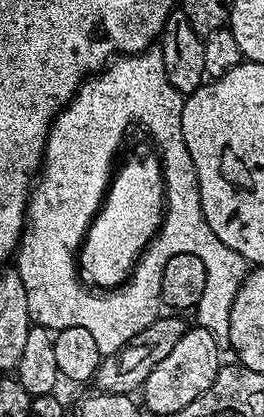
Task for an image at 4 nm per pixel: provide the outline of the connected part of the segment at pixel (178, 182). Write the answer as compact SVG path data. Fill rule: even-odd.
M151 47L144 53L131 53L129 55L119 56L117 59L111 60L101 71L87 76L86 80L79 85L78 91L74 94L73 99L59 111L58 116L55 117L54 122L51 123L50 133L46 137L46 147L42 155L40 172L37 174L36 184L30 190L30 201L26 204L26 224L22 227L22 240L19 241L16 250L16 261L18 257L16 272L19 279L23 281L24 292L28 299L30 319L35 326L49 329L51 331L67 329L68 327L84 327L92 335L92 339L96 339L96 347L100 347L100 351L103 355L107 353L115 353L117 349L123 349L130 343L132 335L140 335L140 331L144 331L144 327L148 327L148 323L152 323L159 317L160 310L163 308L162 296L160 295L160 279L162 278L162 272L164 271L164 263L168 263L168 259L172 259L172 255L194 253L196 259L200 259L200 263L204 263L204 271L206 272L203 294L200 295L200 302L198 302L194 308L194 315L196 315L197 319L195 322L199 328L208 330L208 332L217 339L219 348L224 349L229 346L232 303L236 299L236 291L240 291L240 287L246 278L248 262L244 259L244 255L232 251L232 247L224 247L224 243L220 243L220 239L216 239L212 227L208 227L208 223L204 219L202 208L200 207L198 176L194 170L192 155L188 155L188 147L184 143L184 135L182 134L183 100L184 94L180 91L176 91L176 87L172 87L172 83L168 83L168 71L164 71L164 59L162 58L161 48ZM133 121L138 125L146 125L147 131L151 133L149 136L152 138L153 144L160 154L160 164L164 170L164 216L162 219L162 227L154 234L153 241L143 249L142 256L138 258L126 284L120 287L119 293L114 293L114 297L89 297L89 295L82 289L78 289L78 285L74 285L74 276L78 273L78 263L76 258L82 248L82 241L86 237L86 231L90 228L90 223L93 221L95 213L98 212L106 196L106 190L112 176L112 166L115 164L114 152L117 151L118 144L121 143L122 136L126 133L126 128L128 128Z

